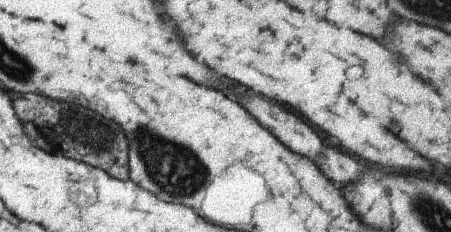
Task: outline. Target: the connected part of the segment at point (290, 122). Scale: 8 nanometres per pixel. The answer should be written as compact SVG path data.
M249 90L241 92L239 102L243 102L243 108L247 108L247 112L257 118L263 128L271 130L271 134L275 134L275 138L279 138L279 142L283 142L293 152L315 158L322 151L324 146L321 138L307 122L301 122L293 112L277 104L269 104L265 98L251 94Z

